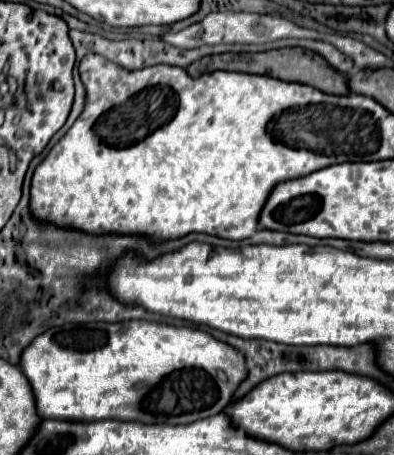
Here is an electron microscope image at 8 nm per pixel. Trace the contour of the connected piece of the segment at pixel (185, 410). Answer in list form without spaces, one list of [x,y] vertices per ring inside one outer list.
[[[120,321],[120,323],[86,323],[84,325],[62,325],[52,327],[50,331],[44,331],[22,351],[22,359],[18,363],[20,371],[28,379],[34,399],[36,399],[36,413],[42,419],[68,419],[68,421],[100,421],[100,419],[118,419],[118,421],[138,421],[138,423],[166,423],[166,425],[190,425],[198,419],[206,419],[212,415],[218,415],[232,399],[232,393],[236,391],[238,383],[246,377],[246,361],[244,355],[238,353],[238,349],[216,341],[212,335],[190,329],[190,327],[174,327],[166,323],[154,323],[154,321]]]

